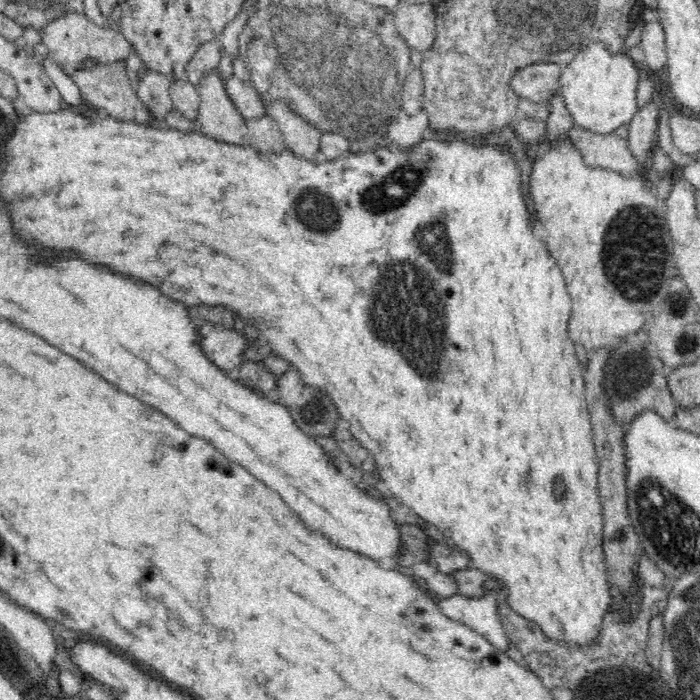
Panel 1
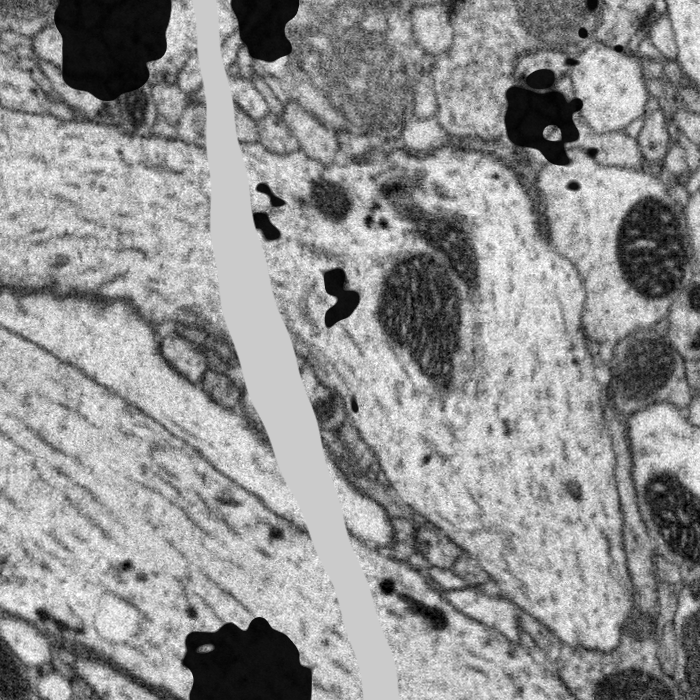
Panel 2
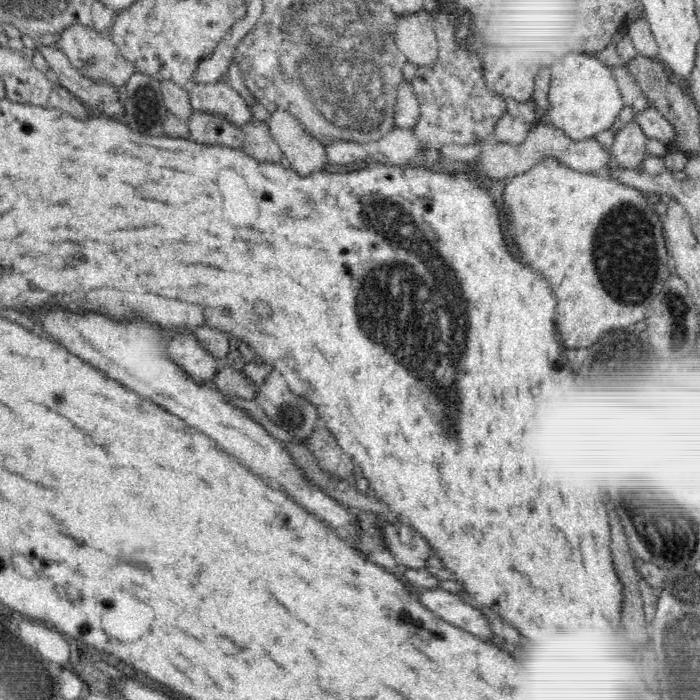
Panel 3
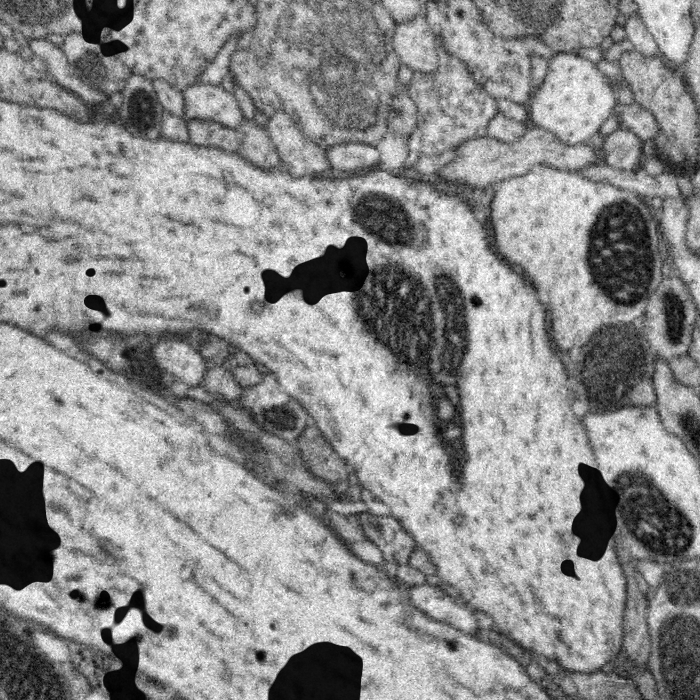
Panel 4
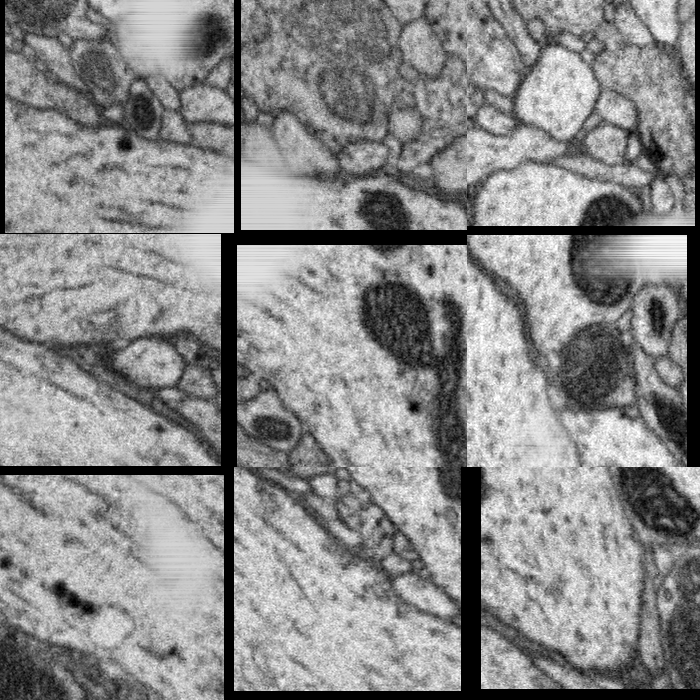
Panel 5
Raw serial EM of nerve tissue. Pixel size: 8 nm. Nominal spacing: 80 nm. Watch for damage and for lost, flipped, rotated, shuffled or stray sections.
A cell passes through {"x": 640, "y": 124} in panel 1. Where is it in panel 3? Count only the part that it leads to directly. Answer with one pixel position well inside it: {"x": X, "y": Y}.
{"x": 630, "y": 150}

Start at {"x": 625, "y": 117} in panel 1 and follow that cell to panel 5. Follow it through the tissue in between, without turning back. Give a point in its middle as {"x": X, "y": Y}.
{"x": 561, "y": 92}

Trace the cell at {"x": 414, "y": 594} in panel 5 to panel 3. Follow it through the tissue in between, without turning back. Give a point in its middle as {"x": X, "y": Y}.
{"x": 446, "y": 605}

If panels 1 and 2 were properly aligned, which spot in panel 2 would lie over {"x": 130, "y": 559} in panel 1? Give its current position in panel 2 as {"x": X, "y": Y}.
{"x": 118, "y": 562}

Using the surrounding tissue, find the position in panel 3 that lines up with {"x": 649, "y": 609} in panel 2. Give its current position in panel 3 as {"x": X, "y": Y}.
{"x": 633, "y": 613}

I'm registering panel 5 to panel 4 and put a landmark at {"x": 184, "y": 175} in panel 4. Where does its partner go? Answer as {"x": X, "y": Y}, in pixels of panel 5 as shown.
{"x": 188, "y": 174}

